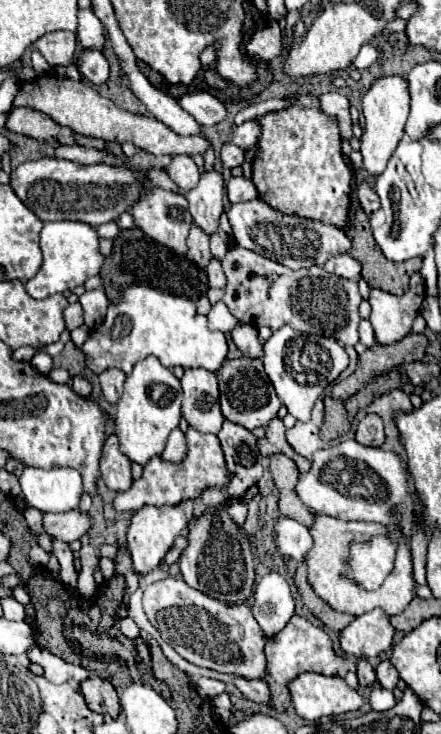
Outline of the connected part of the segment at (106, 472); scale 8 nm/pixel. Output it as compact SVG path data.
M115 434L107 438L99 466L101 466L101 478L105 480L107 488L123 492L131 486L133 478L129 472L129 458L119 450L119 438Z

